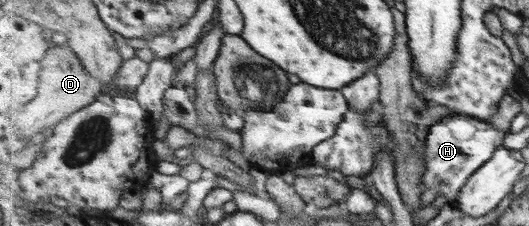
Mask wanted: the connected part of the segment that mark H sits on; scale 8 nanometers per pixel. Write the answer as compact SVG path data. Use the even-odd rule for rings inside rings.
M450 114L444 119L441 119L436 125L431 127L429 138L427 141L427 147L422 153L425 155L425 167L426 170L423 174L423 191L426 189L434 189L437 195L446 195L448 203L456 205L459 202L460 194L464 191L471 178L478 173L481 167L487 165L492 158L495 157L495 153L504 145L504 135L508 134L504 131L498 130L490 122L476 119L468 115Z

